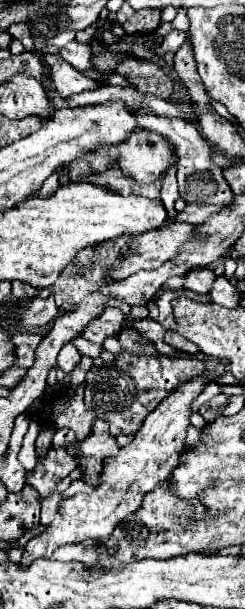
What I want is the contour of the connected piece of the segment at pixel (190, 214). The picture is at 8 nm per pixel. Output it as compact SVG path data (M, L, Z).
M188 205L188 209L177 213L174 217L175 222L188 222L188 223L202 223L206 221L206 217L218 213L216 207L198 207L198 205Z

